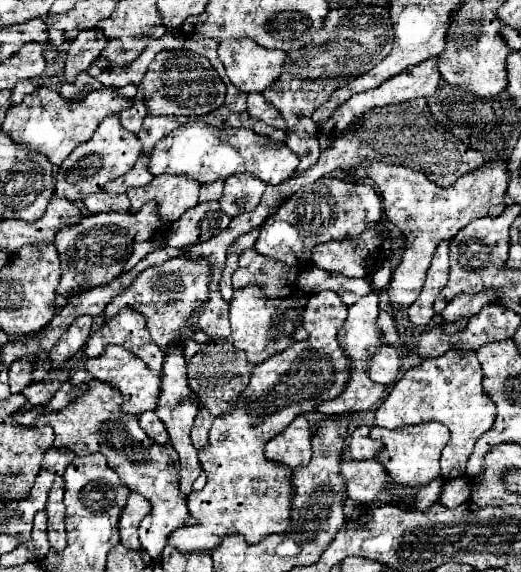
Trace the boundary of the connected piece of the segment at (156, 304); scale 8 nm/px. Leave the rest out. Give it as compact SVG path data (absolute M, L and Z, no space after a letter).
M185 256L167 260L163 266L155 266L139 274L135 282L105 308L105 320L111 320L123 308L133 308L135 312L145 316L151 340L159 348L165 348L167 344L171 344L171 340L177 338L181 330L187 330L187 320L195 312L195 308L205 304L209 292L207 288L209 280L211 280L211 272L207 260L195 262L195 260L187 260Z

